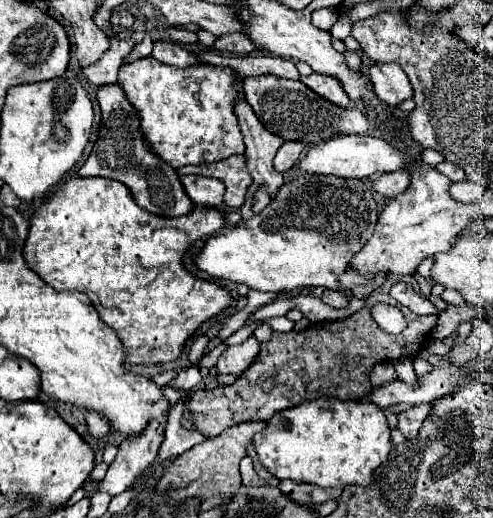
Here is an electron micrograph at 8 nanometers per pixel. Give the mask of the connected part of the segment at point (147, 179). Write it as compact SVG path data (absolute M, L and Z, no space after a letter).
M119 84L101 86L97 90L97 98L99 98L99 106L103 112L101 130L99 130L99 138L91 150L91 156L87 158L87 162L83 164L79 174L111 178L111 180L125 184L131 190L135 202L151 214L167 216L167 218L177 218L177 216L189 214L193 210L193 202L185 194L177 172L169 164L165 166L163 160L159 160L155 154L149 152L145 140L141 138L137 112L127 102L123 88Z

